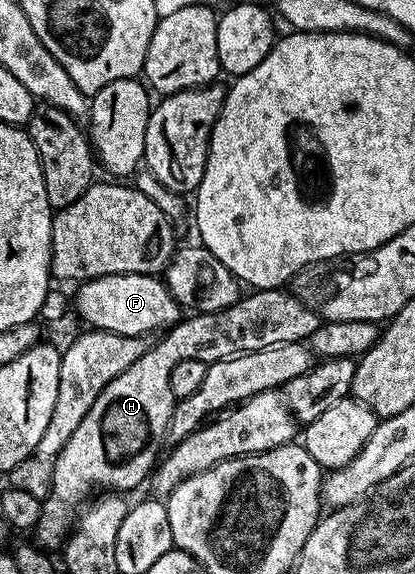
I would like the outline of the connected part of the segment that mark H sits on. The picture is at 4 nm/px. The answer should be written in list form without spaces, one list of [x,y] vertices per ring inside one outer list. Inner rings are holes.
[[[283,287],[251,291],[248,292],[248,297],[247,294],[240,296],[239,302],[233,307],[225,307],[221,311],[212,313],[196,312],[195,317],[184,316],[166,330],[160,336],[163,338],[160,341],[156,340],[151,348],[145,351],[145,355],[137,359],[137,363],[125,367],[121,375],[117,375],[104,387],[101,395],[97,395],[93,407],[89,407],[89,415],[81,419],[69,443],[65,443],[65,447],[61,447],[61,451],[53,459],[55,462],[53,483],[49,495],[42,498],[41,519],[35,524],[33,530],[34,536],[39,536],[38,544],[44,550],[62,550],[67,538],[71,536],[71,530],[85,502],[92,496],[91,489],[127,491],[123,489],[135,489],[142,481],[144,484],[150,478],[161,457],[159,448],[162,447],[163,441],[168,440],[171,416],[177,402],[173,395],[173,387],[169,387],[169,375],[173,375],[173,367],[177,367],[181,359],[201,359],[208,363],[223,361],[227,357],[261,351],[277,343],[306,342],[310,339],[313,331],[321,323],[321,318],[302,297],[291,291],[286,293],[287,291]]]

